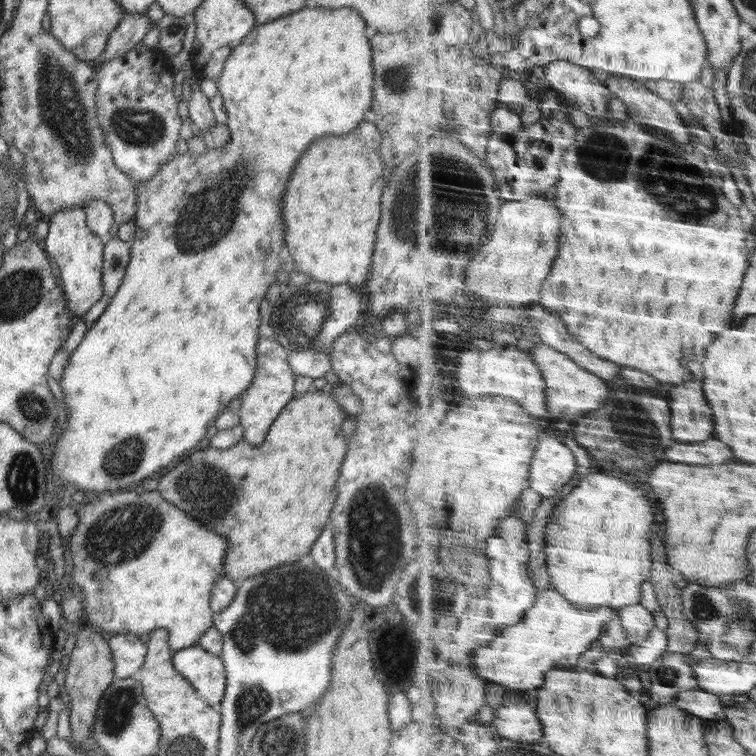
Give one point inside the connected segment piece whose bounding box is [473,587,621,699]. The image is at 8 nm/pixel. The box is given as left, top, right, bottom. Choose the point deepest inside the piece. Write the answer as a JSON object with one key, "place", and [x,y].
{"place":[555,631]}

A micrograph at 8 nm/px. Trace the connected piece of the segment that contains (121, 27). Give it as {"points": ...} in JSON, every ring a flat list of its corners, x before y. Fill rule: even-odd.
{"points":[[146,13,123,14,116,28,110,33,102,56,95,63,96,69,99,70,105,61,124,56,153,27,156,26,152,24]]}

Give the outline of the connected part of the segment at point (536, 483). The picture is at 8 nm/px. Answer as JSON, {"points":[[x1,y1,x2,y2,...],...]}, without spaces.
{"points":[[542,436,540,446,534,457,534,468,531,474,531,489,539,492,544,499,557,498,564,487,578,472,577,455,564,444,562,438,554,436]]}

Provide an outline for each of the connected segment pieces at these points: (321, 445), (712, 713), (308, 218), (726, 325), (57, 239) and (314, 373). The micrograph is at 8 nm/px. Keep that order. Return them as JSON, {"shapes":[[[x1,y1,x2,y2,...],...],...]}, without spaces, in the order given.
{"shapes":[[[311,389,306,393,297,394,277,414,262,444,252,446,249,442,242,440,224,450,215,449,210,446,203,450,194,448,188,454,184,454,180,461,177,461,173,465,176,466,174,470,168,469,168,473,160,478,156,490,158,490,164,500,171,502,182,510,182,512,185,512,200,524,211,528,216,534,226,539,227,549,225,559,223,560,224,566,222,567,222,572,224,576,233,579,235,582,244,580,247,577,258,576,278,565,297,562,294,558,304,558,309,554,314,541,317,539,318,532,322,532,324,525,328,522,328,518,330,518,330,508,334,506,334,500,336,500,336,481,347,451,347,442,344,436,342,436,341,426,344,419,349,417,350,415,345,412,340,403,336,401,336,397,332,395,332,392,328,392,328,390,315,391]],[[702,688,680,693,675,699,675,704,689,714,704,719,724,720,727,718,727,706,722,702,722,697]],[[362,122,344,136,322,136,314,140,294,166,290,182,286,183,281,200,281,217,285,224,285,250,292,254,296,268,310,278,330,284,360,286,369,279,372,252,376,242,378,218,380,218,380,196,387,180,380,160,382,136,376,126]],[[622,122,620,126,612,125,612,134,598,133,598,130,595,129,595,125,591,127,582,127,578,131,576,142,566,153,564,162,561,164,560,180,557,182,552,193,555,196,555,203,562,211,562,214,564,214,564,216,562,216,562,252,560,252,560,256,556,259,554,272,550,274,548,279,546,279,541,299,538,301,539,304,545,306,550,312,556,313,560,319,564,320,568,329,571,330,572,336,576,337,582,345,586,346,586,342,588,342,587,348,591,352,594,352,594,354,600,357,606,358,608,361,614,363,618,362,618,364,622,364,623,366,636,366,636,368,640,368,640,370,644,370,644,372,649,372,652,376,658,378,658,380,661,380,664,383,669,383,673,386,686,384,686,382,692,382,692,380,704,380,704,366,702,366,702,364,704,364,704,360,706,360,706,352,708,352,708,348,716,342,716,338,720,338,724,332,732,330,736,325,735,308,737,307,737,302,741,295,741,288,745,283,747,272,751,267,751,258,748,259,748,252,746,251,746,244,748,244,746,240,748,240,748,236,746,229,744,228,740,207,732,204,728,200,724,189,720,184,718,184,718,178,716,178,716,175,713,174,709,167,707,156,703,153,700,154,696,151,693,152,693,150,688,146,684,146,674,140,666,142,666,140,656,138,654,134,650,134,648,130,645,130,642,126,638,126,638,124,634,124,634,122,628,122,628,128,626,128,626,124,624,124,624,122]],[[68,207,50,215,49,231,41,243,63,285,69,312,81,318,95,302,104,297,101,283,103,242,88,228,83,209]],[[290,351,288,363,296,375,308,378,322,378,332,375,332,359,330,353,316,351]]]}

